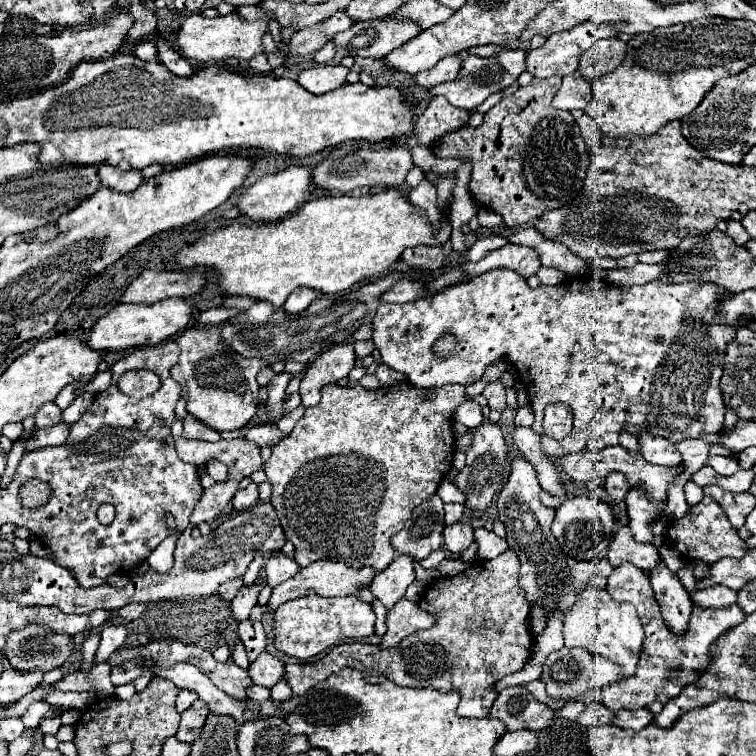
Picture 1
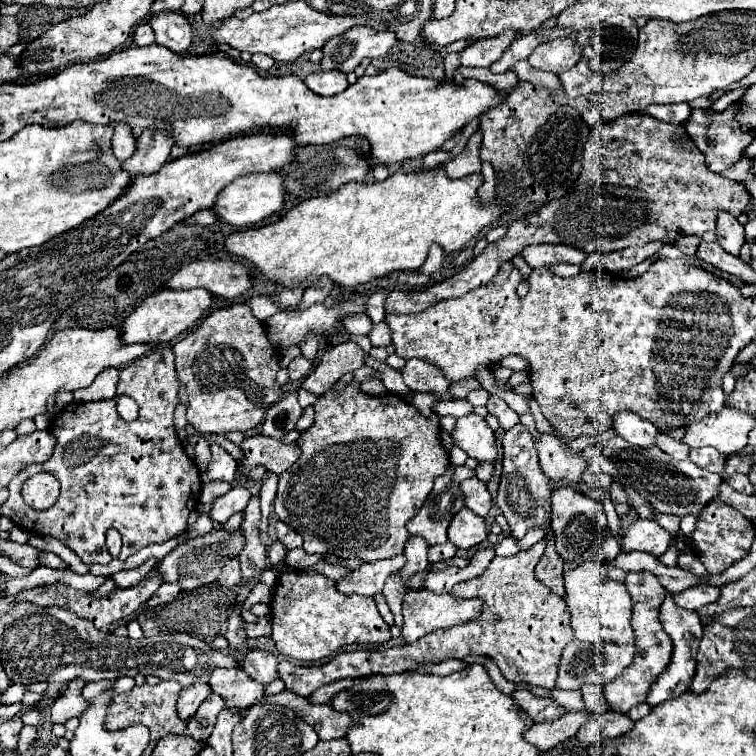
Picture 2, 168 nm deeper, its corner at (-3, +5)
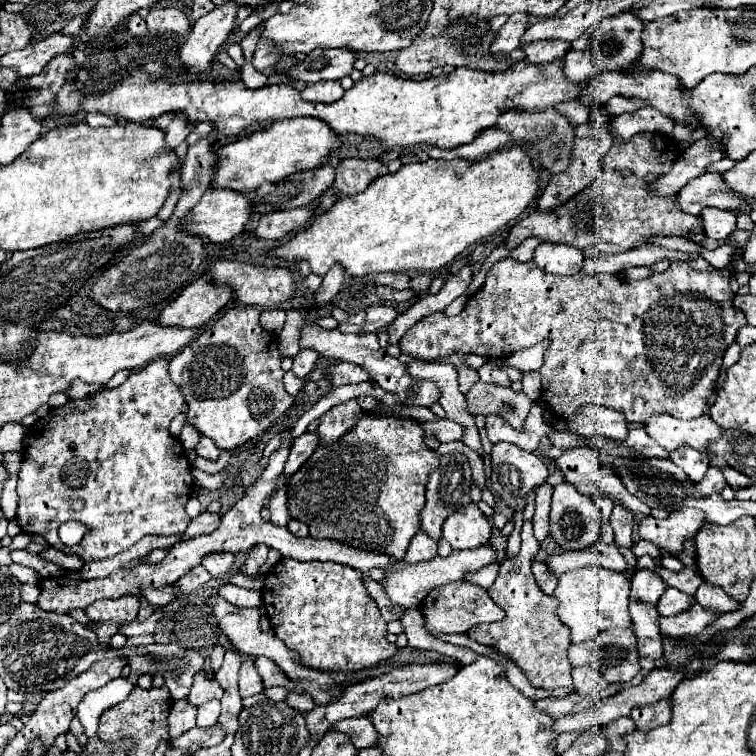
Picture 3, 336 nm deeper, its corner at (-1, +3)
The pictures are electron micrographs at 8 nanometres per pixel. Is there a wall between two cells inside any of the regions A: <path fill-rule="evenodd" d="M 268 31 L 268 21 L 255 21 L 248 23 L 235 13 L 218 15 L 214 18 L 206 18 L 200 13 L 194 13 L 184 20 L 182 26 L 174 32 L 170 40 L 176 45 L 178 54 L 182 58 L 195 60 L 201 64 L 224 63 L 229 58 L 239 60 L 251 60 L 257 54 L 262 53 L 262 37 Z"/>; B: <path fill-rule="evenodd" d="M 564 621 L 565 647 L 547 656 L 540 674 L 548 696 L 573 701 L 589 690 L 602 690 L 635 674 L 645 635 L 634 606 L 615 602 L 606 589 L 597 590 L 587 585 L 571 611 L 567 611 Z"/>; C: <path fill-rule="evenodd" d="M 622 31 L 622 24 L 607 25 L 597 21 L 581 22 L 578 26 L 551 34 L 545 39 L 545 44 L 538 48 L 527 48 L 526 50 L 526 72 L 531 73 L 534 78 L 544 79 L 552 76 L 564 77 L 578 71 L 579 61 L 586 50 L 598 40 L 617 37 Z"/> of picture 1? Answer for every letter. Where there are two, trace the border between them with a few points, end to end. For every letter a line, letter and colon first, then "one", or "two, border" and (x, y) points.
A: one
B: two, border (565, 646), (583, 646), (594, 653), (610, 659), (620, 668), (622, 678)
C: one

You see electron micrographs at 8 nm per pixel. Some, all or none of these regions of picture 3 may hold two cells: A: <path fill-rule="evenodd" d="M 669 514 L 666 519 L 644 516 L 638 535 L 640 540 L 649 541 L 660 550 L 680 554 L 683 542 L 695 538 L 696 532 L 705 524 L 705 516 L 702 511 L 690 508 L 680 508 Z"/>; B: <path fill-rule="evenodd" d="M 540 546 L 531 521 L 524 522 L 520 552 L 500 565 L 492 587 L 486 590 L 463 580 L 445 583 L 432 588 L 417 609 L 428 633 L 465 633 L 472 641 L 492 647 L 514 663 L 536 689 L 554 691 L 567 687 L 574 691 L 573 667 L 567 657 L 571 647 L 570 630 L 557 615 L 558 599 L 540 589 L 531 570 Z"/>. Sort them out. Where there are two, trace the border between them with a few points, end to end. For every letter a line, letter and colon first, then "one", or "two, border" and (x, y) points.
A: one
B: two, border (487, 590), (487, 594), (504, 616), (494, 622), (478, 623), (466, 633)

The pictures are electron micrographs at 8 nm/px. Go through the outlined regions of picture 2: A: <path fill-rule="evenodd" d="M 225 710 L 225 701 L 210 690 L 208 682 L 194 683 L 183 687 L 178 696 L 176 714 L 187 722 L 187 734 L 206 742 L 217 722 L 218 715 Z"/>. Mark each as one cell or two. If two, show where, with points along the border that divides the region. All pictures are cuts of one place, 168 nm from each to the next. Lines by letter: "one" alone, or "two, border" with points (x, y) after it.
A: two, border (211, 692), (203, 699), (191, 718), (186, 721)

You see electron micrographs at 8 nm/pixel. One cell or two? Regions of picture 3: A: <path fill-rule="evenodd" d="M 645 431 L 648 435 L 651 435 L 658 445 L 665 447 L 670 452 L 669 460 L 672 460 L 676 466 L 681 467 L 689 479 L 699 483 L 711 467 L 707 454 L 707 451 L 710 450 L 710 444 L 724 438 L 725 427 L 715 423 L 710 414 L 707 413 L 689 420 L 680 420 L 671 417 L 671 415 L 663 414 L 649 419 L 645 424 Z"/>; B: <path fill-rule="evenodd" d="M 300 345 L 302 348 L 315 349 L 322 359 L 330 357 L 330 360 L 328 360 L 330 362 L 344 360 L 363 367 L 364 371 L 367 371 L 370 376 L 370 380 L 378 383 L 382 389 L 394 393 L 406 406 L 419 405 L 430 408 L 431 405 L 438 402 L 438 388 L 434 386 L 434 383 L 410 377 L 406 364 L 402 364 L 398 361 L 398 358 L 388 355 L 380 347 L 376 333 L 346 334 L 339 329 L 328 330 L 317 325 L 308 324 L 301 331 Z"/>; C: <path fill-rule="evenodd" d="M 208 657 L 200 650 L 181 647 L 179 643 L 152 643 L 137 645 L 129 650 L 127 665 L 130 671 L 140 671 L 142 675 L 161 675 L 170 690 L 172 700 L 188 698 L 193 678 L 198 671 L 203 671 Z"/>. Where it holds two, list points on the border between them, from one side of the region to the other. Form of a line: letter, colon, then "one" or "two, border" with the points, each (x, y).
A: two, border (670, 452), (678, 446), (688, 445), (706, 453)
B: one
C: one

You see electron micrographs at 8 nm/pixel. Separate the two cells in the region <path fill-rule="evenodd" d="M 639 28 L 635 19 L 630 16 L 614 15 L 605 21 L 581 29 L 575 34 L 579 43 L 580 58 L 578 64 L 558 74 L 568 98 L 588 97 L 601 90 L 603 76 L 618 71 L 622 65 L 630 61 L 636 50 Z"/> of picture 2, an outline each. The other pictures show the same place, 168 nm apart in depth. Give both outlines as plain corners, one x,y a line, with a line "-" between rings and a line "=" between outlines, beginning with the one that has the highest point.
614,15
590,28
581,29
575,34
575,40
579,43
580,55
587,57
593,71
606,76
618,71
622,65
630,61
637,47
638,36
639,28
635,19
630,16
=
580,55
578,64
558,74
568,98
588,97
601,90
603,75
594,72
586,56

